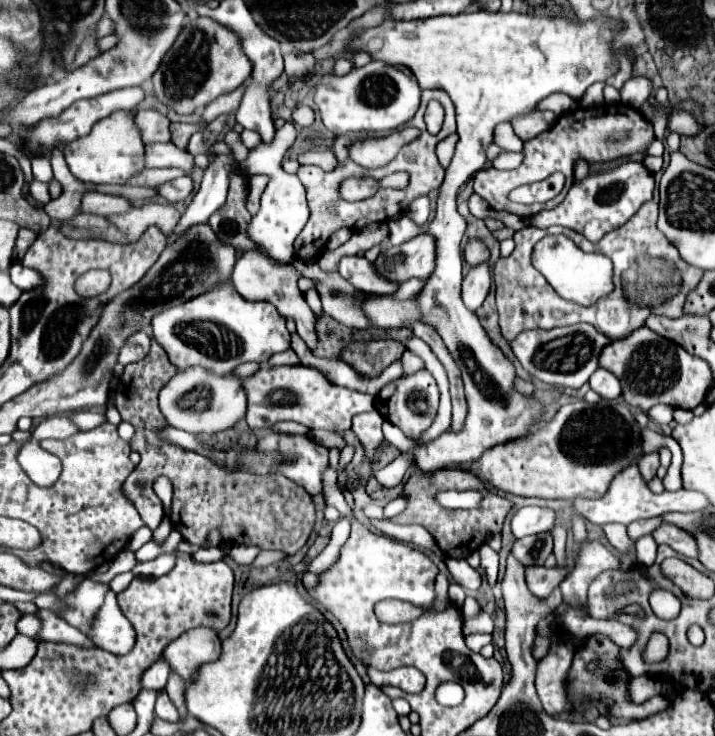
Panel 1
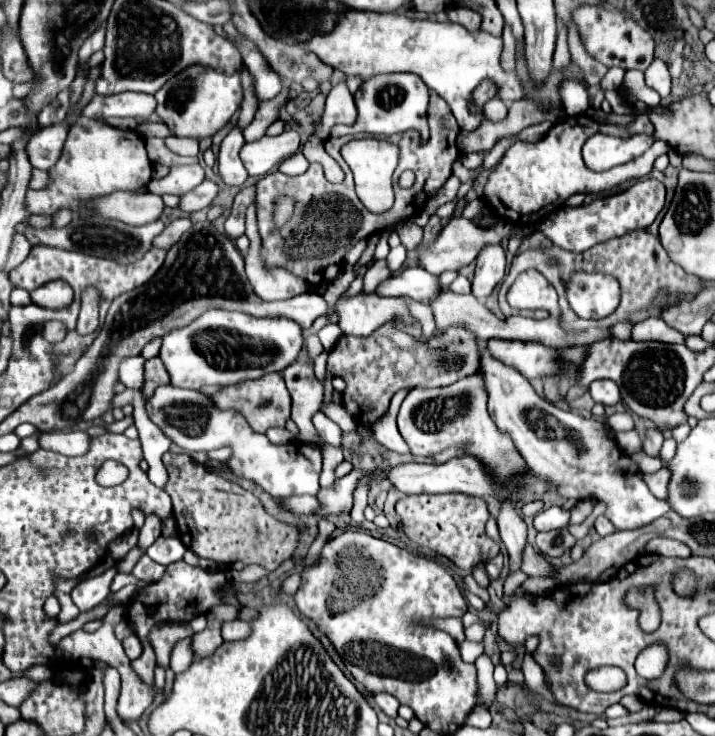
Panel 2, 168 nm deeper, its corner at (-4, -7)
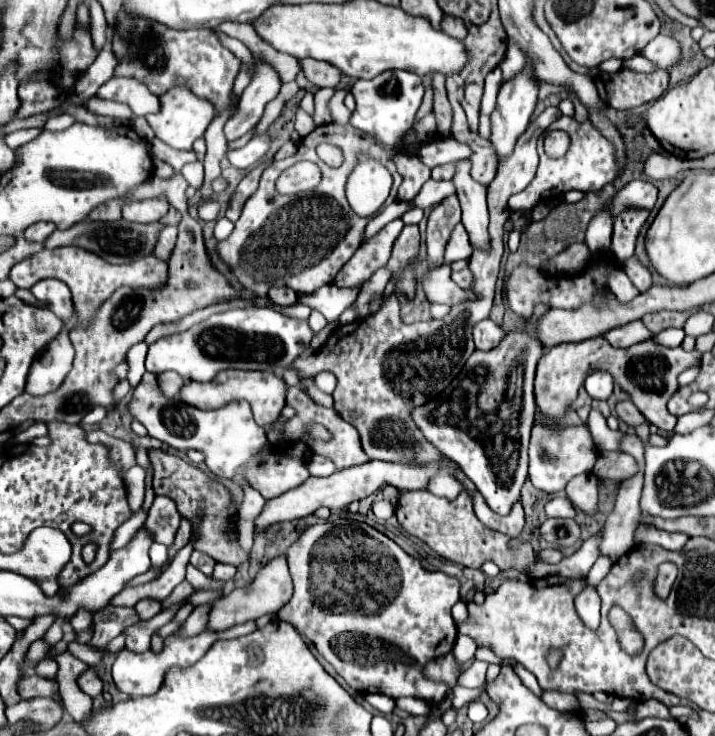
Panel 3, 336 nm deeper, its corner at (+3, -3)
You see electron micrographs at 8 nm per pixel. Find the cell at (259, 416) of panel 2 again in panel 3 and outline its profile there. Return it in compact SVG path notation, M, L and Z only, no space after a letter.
M224 370L224 374L218 374L212 382L200 384L200 382L188 382L182 392L180 398L188 404L196 404L198 408L204 410L216 410L220 406L230 404L232 400L246 400L252 406L252 414L258 426L268 426L272 424L282 408L286 406L286 382L282 378L278 378L276 374L268 374L268 372L246 372L246 370Z

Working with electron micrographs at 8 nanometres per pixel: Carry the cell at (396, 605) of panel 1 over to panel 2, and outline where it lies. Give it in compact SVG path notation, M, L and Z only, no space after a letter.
M447 618L447 620L437 620L433 622L437 628L449 632L457 642L463 642L465 640L465 634L463 634L463 624L461 624L461 618Z

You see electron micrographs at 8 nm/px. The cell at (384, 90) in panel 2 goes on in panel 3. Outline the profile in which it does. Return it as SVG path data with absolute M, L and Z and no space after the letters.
M388 70L372 80L356 80L352 86L352 96L356 100L356 110L352 112L350 124L362 132L374 134L384 144L394 144L400 134L412 128L416 112L424 98L424 86L420 76L406 70Z

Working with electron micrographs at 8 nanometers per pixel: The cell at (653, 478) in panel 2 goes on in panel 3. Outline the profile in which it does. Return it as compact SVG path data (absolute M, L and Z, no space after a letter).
M604 452L600 454L596 466L594 466L594 474L604 476L604 478L612 478L612 480L628 480L632 476L636 476L640 472L638 462L624 452Z

